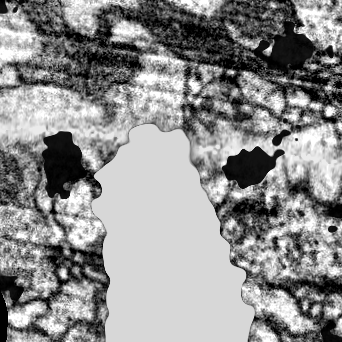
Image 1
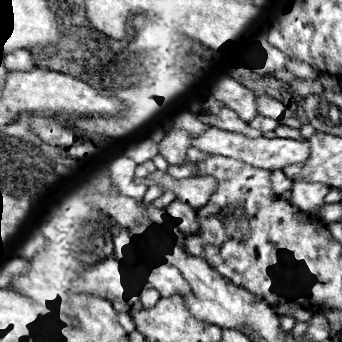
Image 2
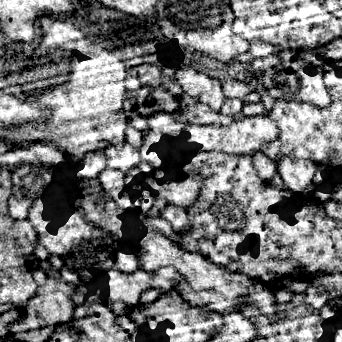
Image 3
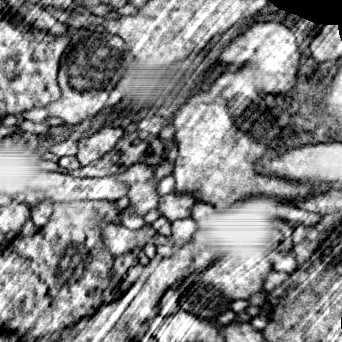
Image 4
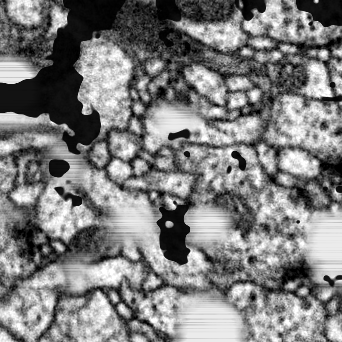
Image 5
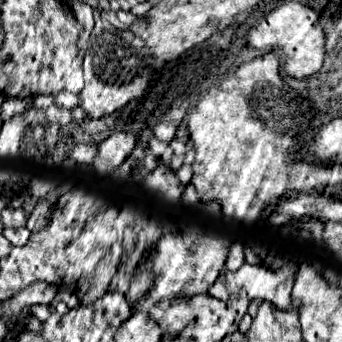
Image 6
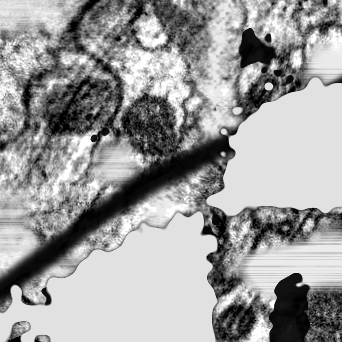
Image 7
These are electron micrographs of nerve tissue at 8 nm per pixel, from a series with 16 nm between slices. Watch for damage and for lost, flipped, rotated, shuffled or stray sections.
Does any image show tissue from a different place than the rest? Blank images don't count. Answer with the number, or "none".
7

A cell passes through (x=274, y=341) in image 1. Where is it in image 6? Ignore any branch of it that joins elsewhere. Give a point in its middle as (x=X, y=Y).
(x=137, y=336)

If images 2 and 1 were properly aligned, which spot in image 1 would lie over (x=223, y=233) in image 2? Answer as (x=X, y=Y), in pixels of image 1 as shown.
(x=240, y=229)

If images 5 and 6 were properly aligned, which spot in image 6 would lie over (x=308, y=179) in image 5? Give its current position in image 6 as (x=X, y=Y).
(x=45, y=196)

